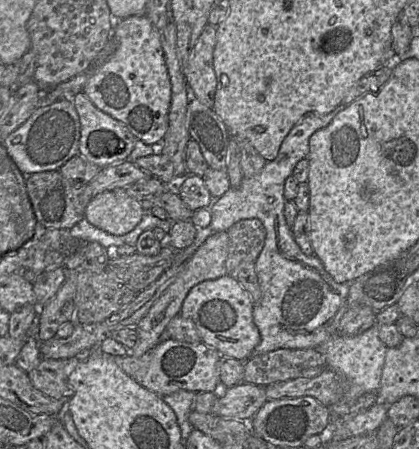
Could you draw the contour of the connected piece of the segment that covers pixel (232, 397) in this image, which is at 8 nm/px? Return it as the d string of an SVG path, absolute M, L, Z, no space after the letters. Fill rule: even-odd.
M242 382L229 387L224 395L218 398L213 414L249 423L266 402L265 387Z

